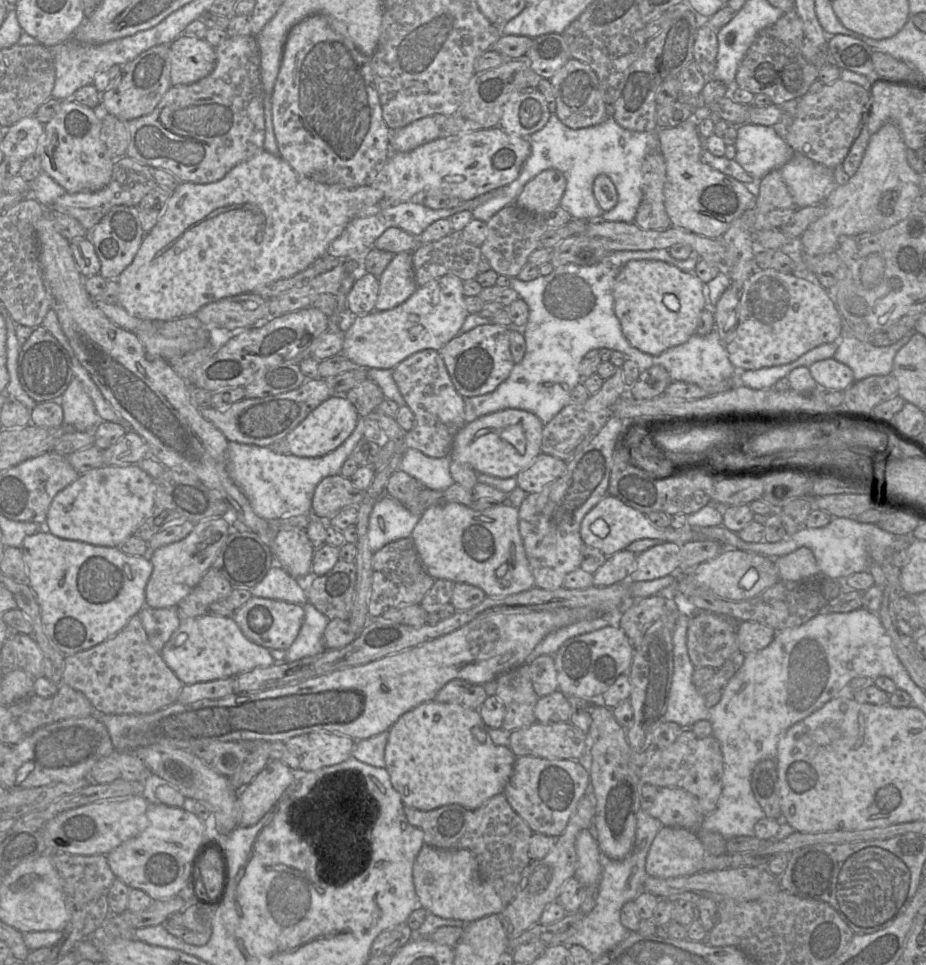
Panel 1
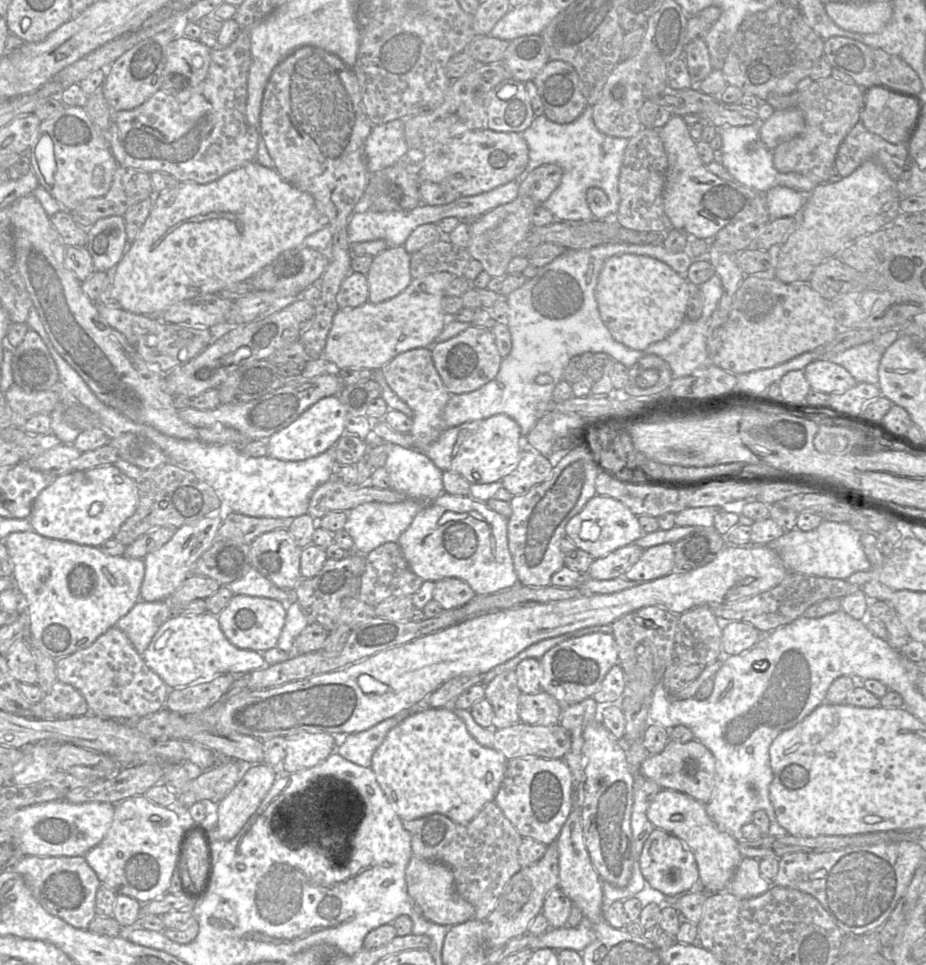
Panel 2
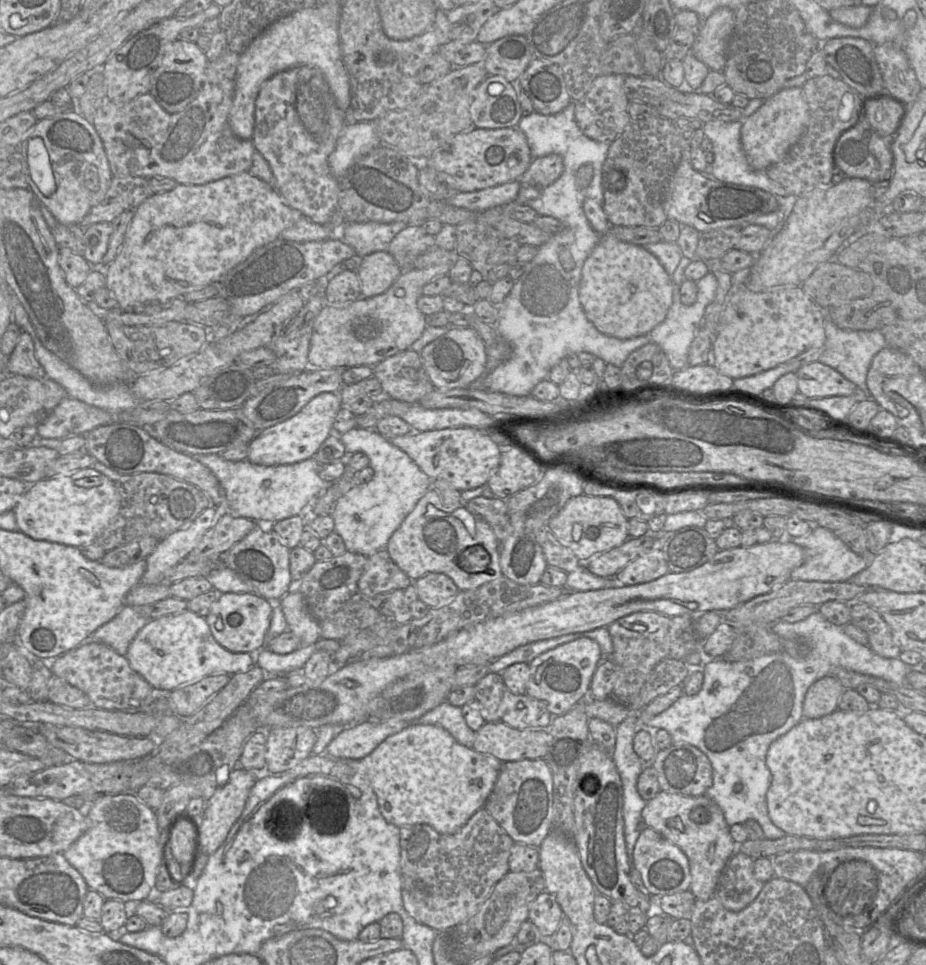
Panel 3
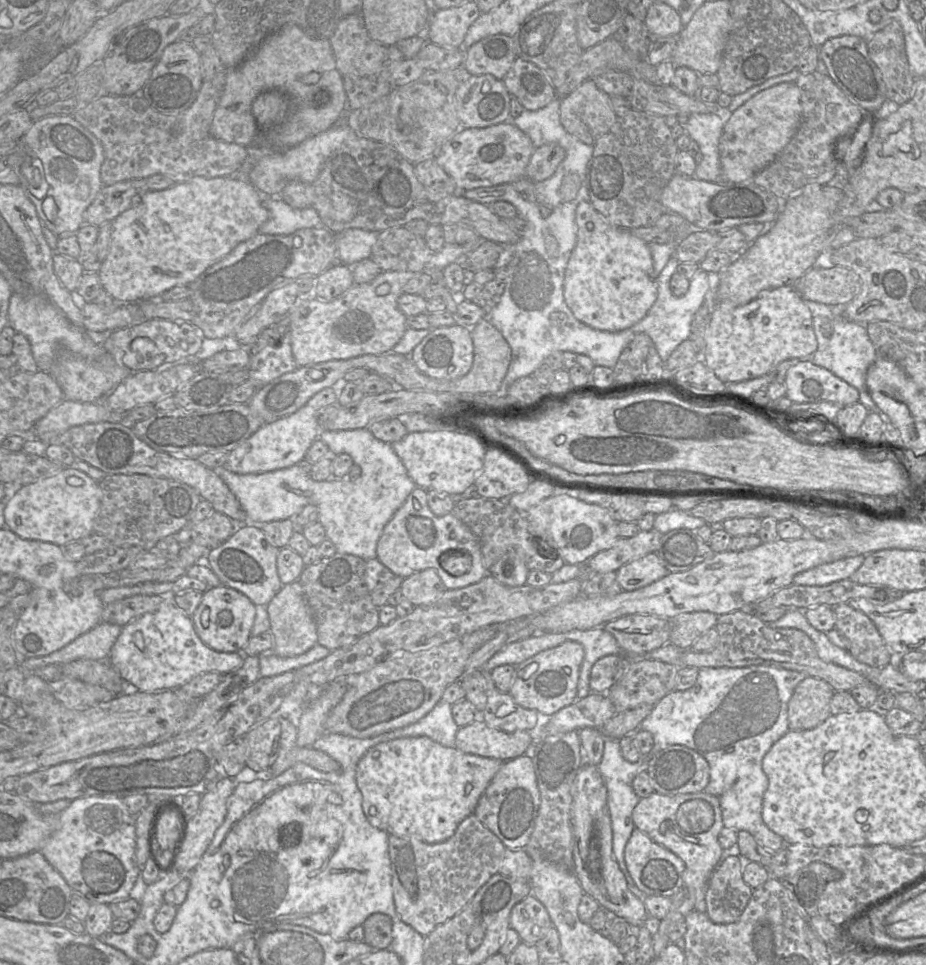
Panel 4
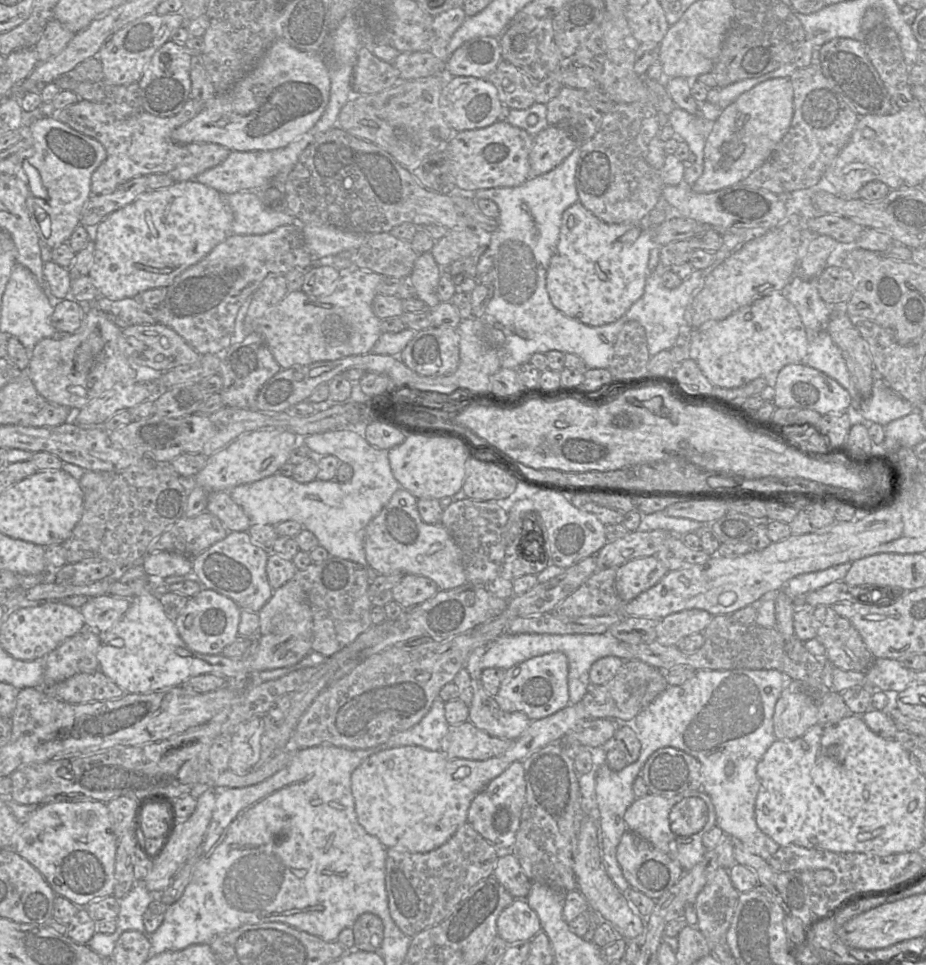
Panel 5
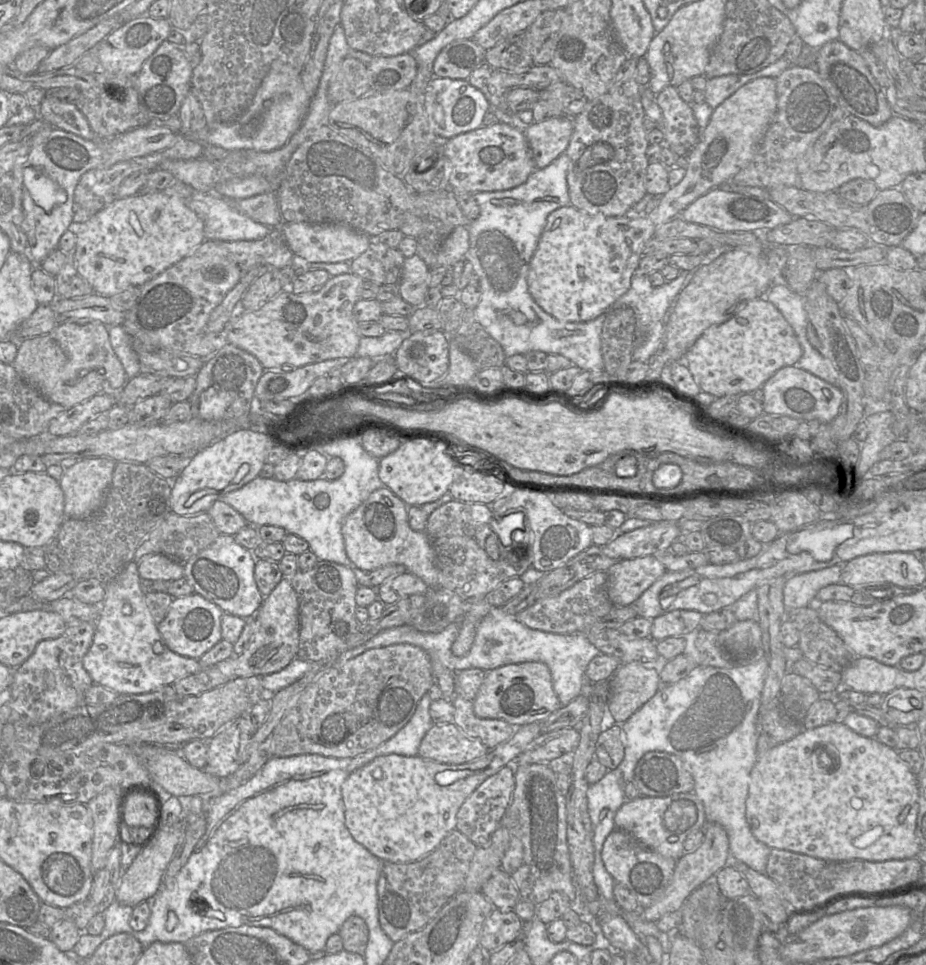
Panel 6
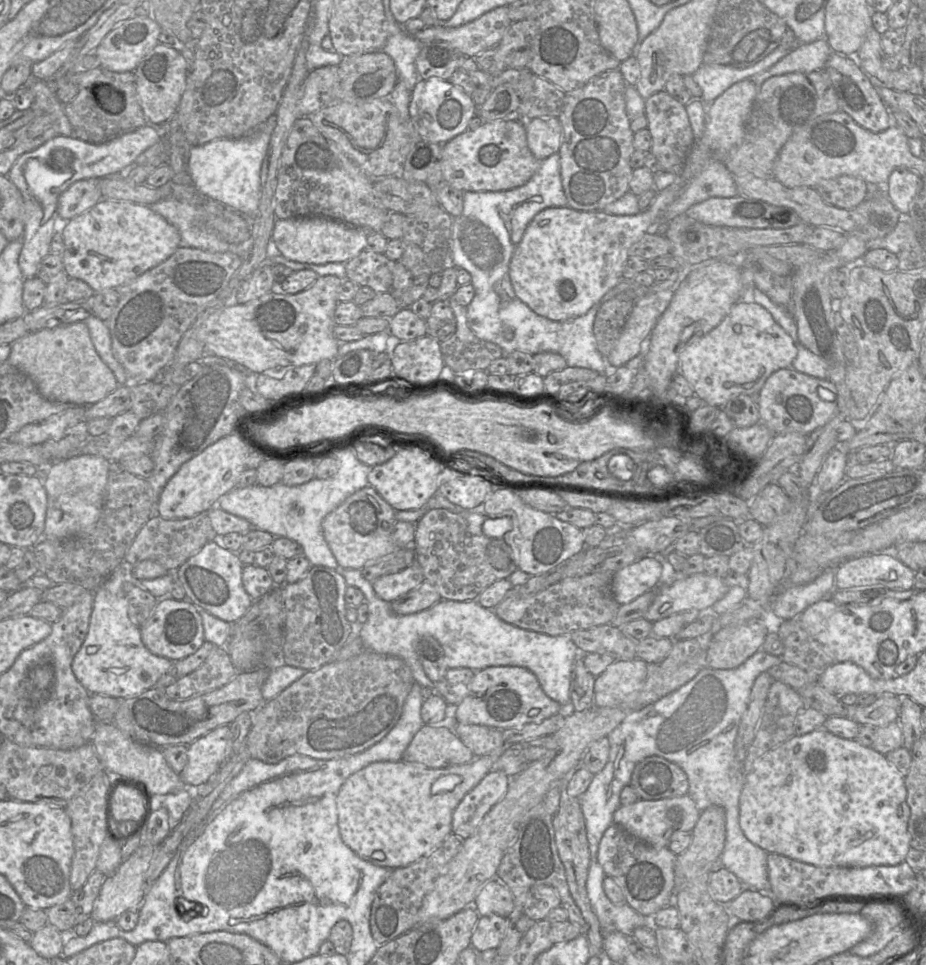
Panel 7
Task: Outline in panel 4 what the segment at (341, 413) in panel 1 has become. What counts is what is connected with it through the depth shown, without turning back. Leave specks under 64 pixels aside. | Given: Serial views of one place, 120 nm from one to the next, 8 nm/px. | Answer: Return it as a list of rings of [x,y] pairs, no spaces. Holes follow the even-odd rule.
[[[337,387],[325,388],[295,413],[272,423],[265,423],[248,440],[229,452],[223,467],[236,474],[260,474],[297,465],[304,459],[307,450],[322,431],[318,422],[318,412],[326,406],[336,404],[338,392]]]

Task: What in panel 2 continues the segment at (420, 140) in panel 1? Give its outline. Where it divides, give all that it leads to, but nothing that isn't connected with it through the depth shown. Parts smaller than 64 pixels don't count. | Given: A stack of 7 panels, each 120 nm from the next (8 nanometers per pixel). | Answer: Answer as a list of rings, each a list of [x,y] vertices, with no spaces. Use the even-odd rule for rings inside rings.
[[[393,120],[372,127],[364,145],[370,175],[407,158],[410,149],[404,136],[404,123],[404,120]]]

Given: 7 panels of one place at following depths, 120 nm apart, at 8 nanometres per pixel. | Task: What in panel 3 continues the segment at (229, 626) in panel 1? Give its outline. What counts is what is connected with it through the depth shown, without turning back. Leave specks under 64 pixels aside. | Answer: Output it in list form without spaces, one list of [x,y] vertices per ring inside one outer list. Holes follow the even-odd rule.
[[[184,610],[150,619],[130,643],[125,655],[130,667],[143,677],[157,694],[168,694],[212,674],[247,672],[256,664],[255,653],[234,653],[222,647],[212,636],[205,617]]]

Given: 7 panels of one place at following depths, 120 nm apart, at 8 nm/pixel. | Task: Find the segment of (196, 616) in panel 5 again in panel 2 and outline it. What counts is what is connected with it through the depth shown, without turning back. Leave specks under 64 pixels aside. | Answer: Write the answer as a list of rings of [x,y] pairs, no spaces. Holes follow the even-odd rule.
[[[234,595],[217,618],[225,637],[234,646],[263,653],[277,646],[286,619],[286,605],[269,598]]]

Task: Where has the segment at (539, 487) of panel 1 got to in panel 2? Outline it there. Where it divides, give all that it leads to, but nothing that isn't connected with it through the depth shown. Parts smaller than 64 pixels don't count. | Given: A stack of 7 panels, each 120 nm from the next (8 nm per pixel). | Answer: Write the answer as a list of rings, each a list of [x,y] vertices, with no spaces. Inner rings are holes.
[[[531,448],[524,449],[516,469],[501,480],[503,488],[513,496],[526,494],[551,477],[553,468],[564,454],[552,453],[544,456]]]

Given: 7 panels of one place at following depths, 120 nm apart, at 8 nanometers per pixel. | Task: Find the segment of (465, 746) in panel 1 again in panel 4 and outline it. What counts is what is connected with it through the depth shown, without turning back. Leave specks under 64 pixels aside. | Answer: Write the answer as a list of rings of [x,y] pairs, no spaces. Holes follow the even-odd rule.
[[[427,736],[381,742],[360,759],[356,768],[356,784],[362,795],[363,812],[372,826],[388,835],[416,836],[428,844],[443,842],[454,835],[466,817],[474,813],[480,797],[503,762],[506,761],[442,746]]]

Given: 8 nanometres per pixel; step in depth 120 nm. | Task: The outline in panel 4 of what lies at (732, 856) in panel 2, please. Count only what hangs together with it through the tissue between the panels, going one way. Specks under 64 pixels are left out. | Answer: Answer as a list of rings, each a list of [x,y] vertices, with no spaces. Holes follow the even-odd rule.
[[[654,791],[648,797],[639,800],[633,809],[632,820],[635,828],[684,862],[684,887],[695,899],[694,910],[705,913],[706,887],[725,852],[718,841],[724,828],[719,799],[705,791],[675,796],[666,796]]]

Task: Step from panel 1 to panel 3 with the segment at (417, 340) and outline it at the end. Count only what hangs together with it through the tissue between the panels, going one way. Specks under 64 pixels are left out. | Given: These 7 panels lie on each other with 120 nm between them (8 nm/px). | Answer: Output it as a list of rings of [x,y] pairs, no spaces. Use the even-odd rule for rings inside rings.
[[[439,264],[424,269],[403,270],[394,284],[382,294],[369,298],[361,296],[357,300],[339,307],[325,305],[314,322],[308,353],[308,366],[312,369],[374,367],[386,358],[409,349],[427,327],[425,315],[417,307],[417,300],[423,295],[423,287],[433,279],[446,276],[451,266],[450,264]]]

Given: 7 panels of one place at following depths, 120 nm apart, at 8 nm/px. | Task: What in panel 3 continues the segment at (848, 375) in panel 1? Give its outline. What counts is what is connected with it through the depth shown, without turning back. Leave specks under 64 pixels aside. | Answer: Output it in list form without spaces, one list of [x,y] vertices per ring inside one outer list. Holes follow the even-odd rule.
[[[820,362],[804,365],[796,372],[798,390],[809,399],[856,394],[856,384],[841,373]]]

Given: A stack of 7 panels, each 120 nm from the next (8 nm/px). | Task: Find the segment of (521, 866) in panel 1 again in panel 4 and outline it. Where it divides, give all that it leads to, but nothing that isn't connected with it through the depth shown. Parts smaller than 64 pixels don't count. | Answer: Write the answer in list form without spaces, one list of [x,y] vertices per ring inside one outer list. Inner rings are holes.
[[[472,813],[449,839],[428,844],[416,836],[389,835],[392,889],[399,918],[424,937],[472,900],[476,892],[499,873],[505,845]]]

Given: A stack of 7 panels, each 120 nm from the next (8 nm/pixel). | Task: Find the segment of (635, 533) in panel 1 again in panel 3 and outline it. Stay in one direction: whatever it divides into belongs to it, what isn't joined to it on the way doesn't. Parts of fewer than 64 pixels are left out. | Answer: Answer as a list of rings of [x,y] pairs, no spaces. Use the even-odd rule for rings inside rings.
[[[581,494],[568,500],[549,521],[548,528],[557,540],[569,548],[579,560],[585,560],[623,544],[630,537],[628,521],[629,519],[615,499]]]

